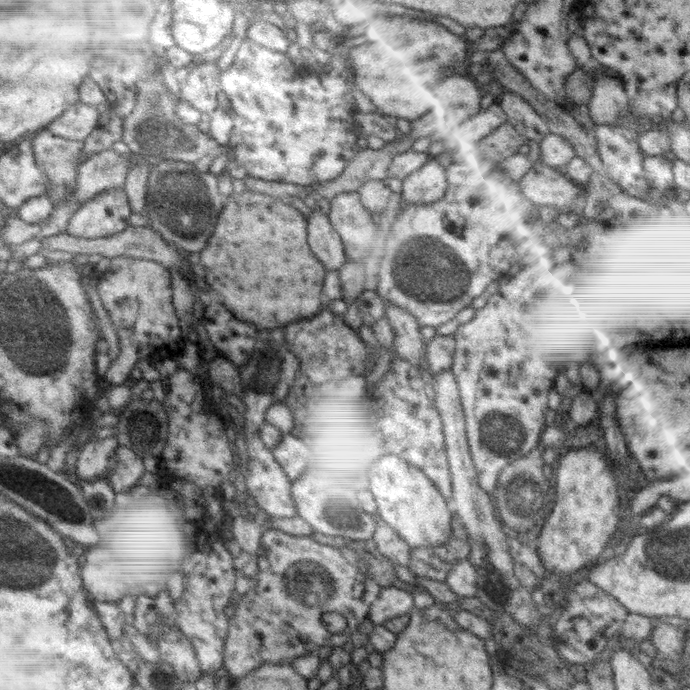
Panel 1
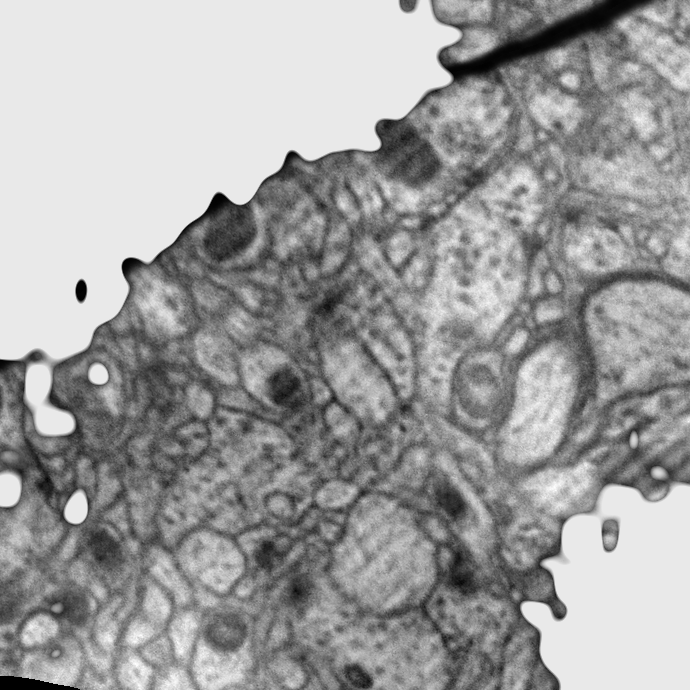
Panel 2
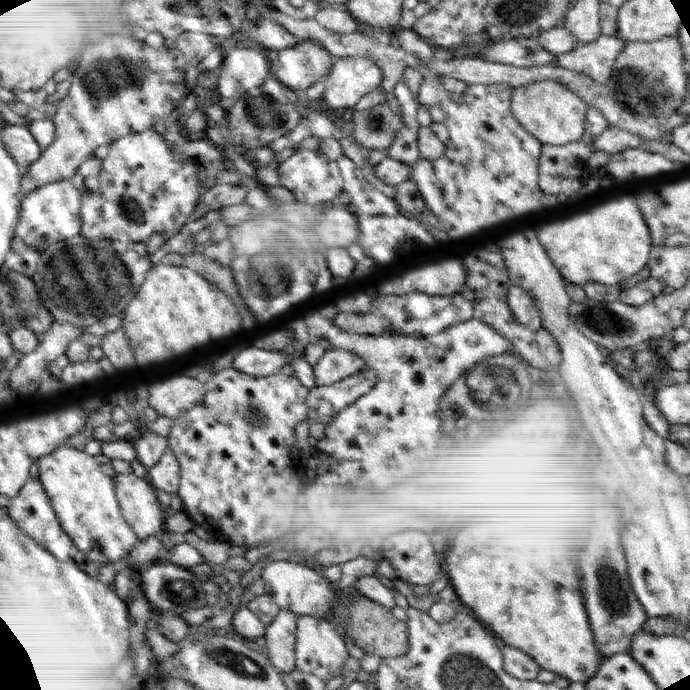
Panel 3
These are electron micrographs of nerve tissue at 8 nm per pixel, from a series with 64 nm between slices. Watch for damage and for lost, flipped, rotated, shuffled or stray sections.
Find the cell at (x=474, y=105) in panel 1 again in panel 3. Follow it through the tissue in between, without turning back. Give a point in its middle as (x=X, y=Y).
(x=137, y=500)

